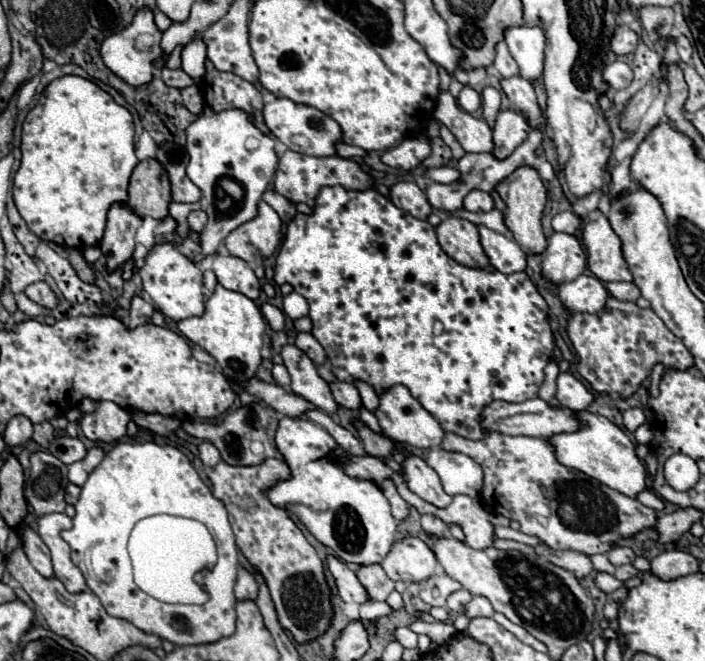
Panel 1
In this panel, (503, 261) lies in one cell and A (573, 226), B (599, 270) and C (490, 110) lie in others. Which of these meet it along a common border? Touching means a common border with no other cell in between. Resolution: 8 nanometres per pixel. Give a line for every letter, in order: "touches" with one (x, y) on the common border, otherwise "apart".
A: apart
B: apart
C: apart

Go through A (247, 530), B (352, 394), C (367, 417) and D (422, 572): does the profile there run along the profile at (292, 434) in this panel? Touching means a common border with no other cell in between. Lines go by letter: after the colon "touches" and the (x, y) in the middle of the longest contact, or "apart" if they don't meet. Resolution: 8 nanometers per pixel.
A: touches (275, 483)
B: apart
C: apart
D: touches (388, 551)

